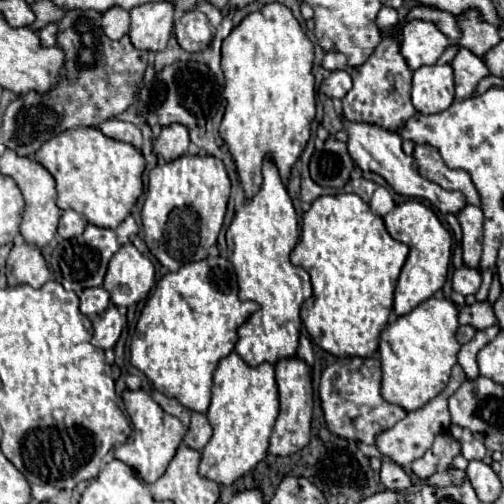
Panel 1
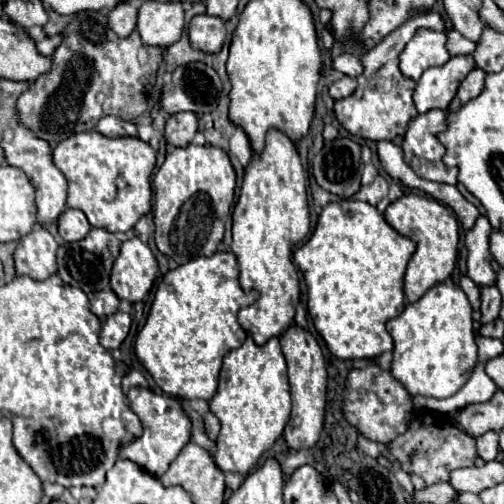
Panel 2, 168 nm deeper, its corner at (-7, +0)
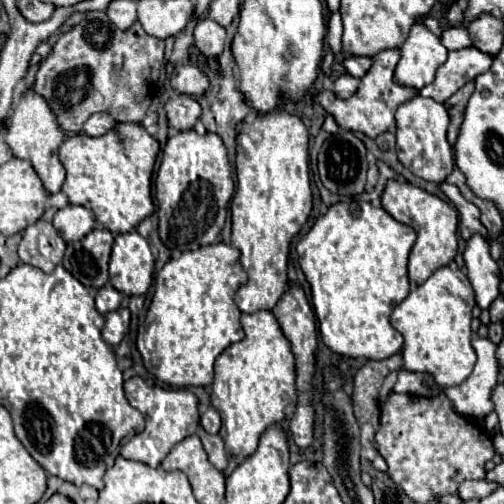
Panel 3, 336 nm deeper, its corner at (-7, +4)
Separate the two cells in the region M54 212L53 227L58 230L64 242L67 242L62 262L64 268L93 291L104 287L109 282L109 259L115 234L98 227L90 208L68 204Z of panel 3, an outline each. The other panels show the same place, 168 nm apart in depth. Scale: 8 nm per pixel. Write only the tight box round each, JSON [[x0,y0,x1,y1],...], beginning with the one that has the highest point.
[[53,204,98,242],[63,227,115,291]]

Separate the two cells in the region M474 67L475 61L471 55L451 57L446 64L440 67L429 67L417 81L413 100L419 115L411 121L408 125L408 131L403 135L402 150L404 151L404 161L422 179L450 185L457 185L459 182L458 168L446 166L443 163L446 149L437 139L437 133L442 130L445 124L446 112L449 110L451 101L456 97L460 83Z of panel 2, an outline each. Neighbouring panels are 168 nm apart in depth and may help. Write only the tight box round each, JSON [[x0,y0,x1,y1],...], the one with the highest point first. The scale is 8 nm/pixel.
[[413,55,475,114],[402,111,458,184]]

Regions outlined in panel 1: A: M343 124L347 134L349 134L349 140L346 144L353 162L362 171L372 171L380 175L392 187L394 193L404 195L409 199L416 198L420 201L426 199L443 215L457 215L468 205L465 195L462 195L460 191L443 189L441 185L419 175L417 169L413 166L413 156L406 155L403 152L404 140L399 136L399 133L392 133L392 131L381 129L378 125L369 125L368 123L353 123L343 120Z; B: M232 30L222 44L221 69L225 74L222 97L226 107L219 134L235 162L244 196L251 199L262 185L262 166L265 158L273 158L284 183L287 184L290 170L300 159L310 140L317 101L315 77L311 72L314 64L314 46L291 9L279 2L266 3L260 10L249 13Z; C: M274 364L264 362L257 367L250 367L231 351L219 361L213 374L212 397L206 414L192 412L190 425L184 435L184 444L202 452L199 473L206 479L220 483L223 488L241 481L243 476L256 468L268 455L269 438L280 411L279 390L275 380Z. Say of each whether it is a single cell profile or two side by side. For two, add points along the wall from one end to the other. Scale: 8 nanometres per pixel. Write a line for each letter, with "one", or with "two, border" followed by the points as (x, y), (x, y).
A: one
B: one
C: two, border (206, 414), (206, 419), (211, 428), (211, 436), (202, 448), (202, 451)

